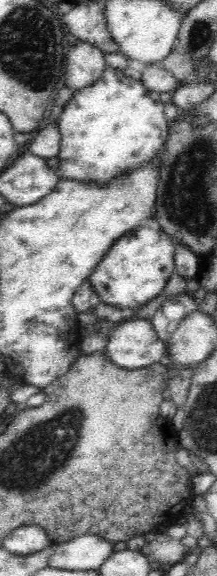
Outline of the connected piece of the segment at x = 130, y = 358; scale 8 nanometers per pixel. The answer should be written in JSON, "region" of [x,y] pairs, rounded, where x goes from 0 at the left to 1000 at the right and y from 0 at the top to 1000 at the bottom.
{"region":[[[604,554],[539,564],[479,604],[498,622],[571,641],[673,639],[733,628],[765,608],[696,556]]]}

